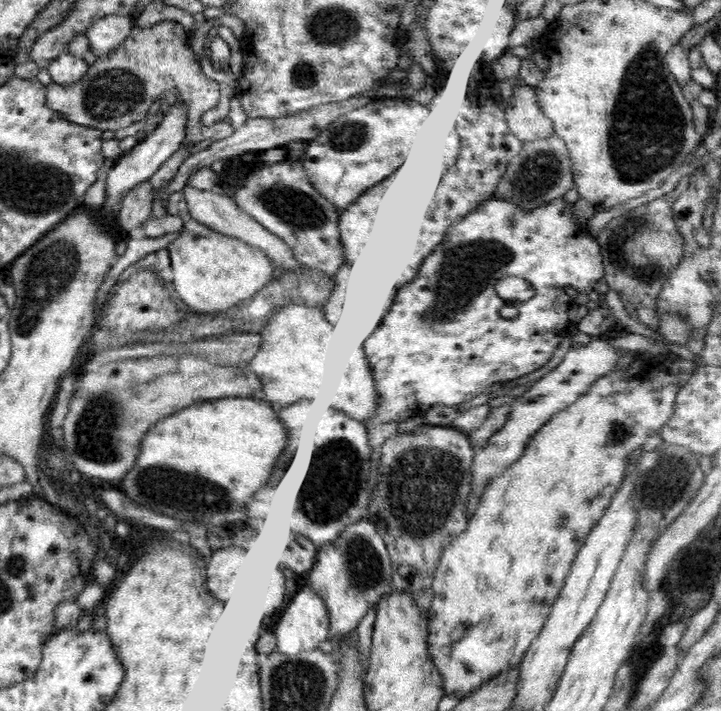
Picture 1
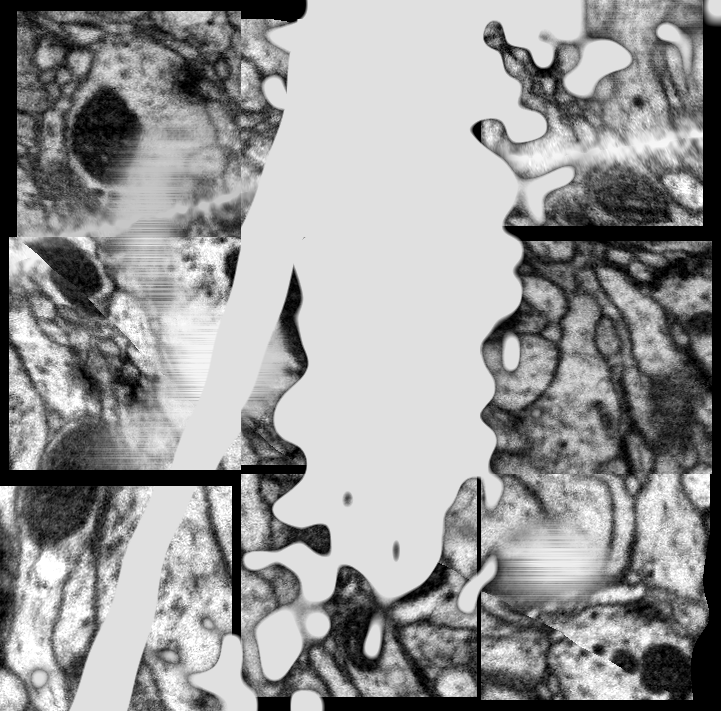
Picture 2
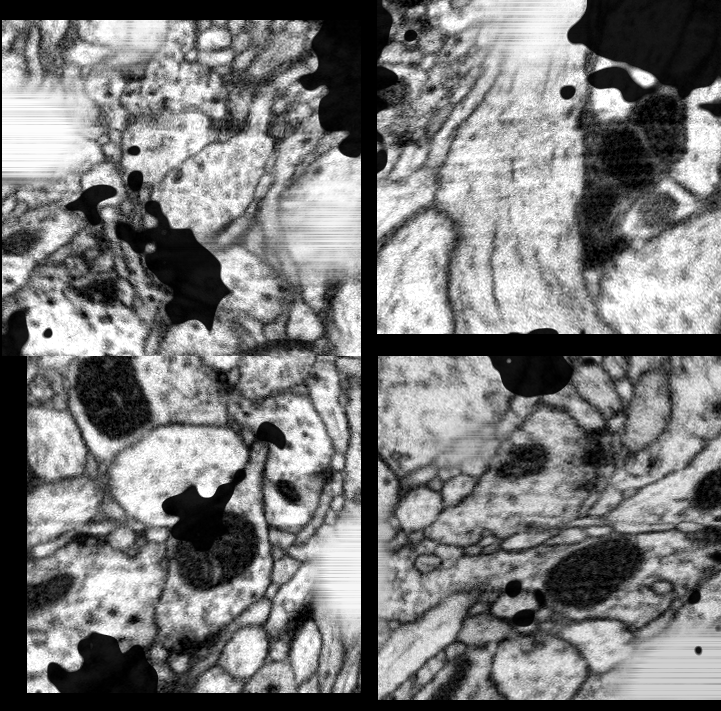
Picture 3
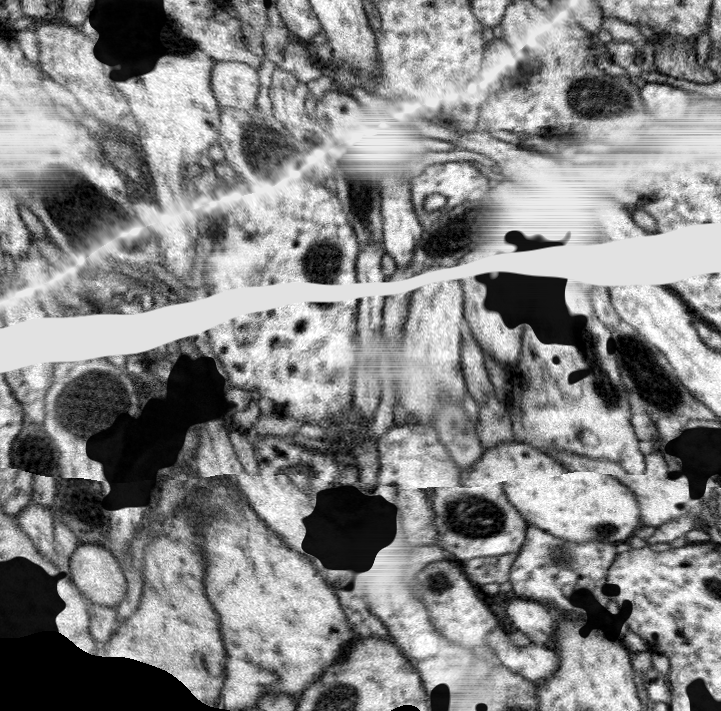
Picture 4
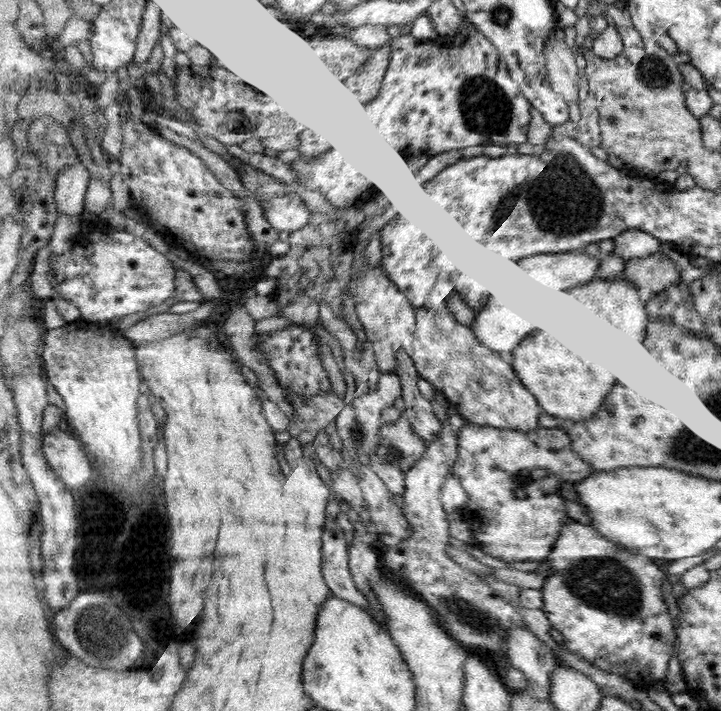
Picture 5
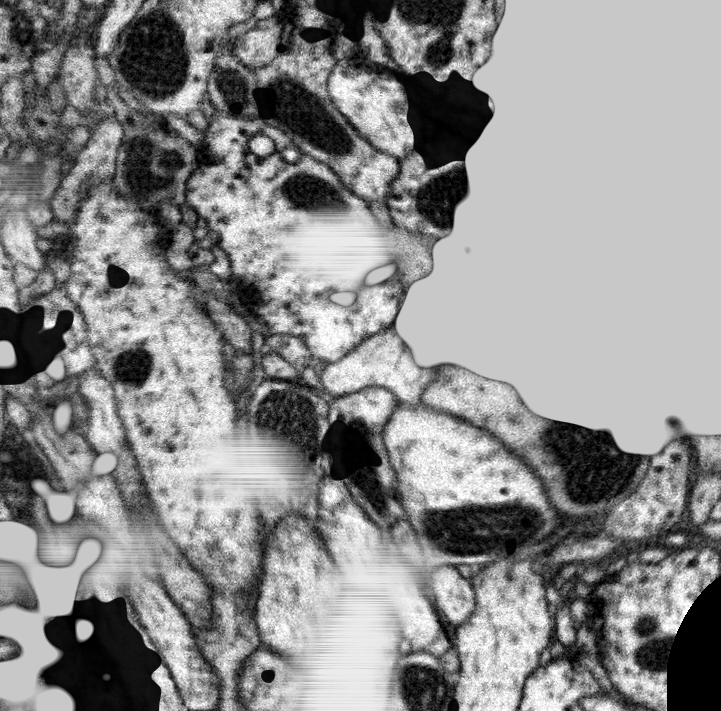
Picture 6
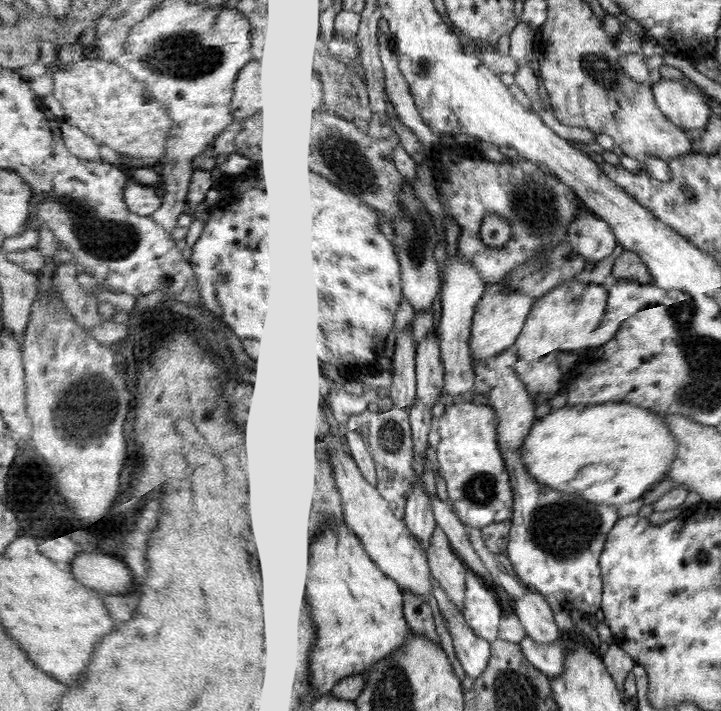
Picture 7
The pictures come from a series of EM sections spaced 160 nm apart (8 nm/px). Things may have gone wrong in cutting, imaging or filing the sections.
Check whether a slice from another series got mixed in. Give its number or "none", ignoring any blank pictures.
none

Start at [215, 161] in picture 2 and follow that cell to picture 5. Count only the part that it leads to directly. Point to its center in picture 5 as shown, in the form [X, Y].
[288, 213]

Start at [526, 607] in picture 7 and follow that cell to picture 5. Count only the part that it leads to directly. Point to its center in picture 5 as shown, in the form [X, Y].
[576, 694]

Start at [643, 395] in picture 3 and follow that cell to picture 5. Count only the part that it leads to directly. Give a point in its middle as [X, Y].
[564, 75]

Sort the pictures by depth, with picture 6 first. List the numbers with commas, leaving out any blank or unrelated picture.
6, 1, 2, 4, 7, 3, 5

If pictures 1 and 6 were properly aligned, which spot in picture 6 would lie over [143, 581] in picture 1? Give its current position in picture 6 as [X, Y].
[523, 620]

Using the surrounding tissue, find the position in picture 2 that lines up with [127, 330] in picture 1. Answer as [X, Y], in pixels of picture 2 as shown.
[589, 440]

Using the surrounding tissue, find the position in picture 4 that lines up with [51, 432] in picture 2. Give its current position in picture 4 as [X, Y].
[60, 384]

